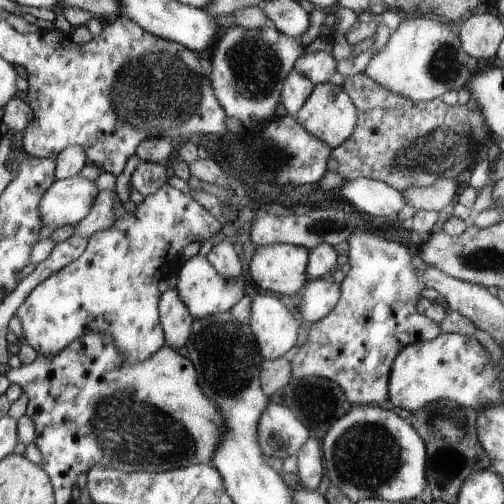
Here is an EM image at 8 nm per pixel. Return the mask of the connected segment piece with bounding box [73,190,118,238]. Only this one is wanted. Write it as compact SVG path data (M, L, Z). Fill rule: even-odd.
M116 190L100 191L94 205L91 206L90 213L82 221L73 225L73 234L88 238L95 232L110 228L116 220L114 206L112 206L115 197L118 197Z

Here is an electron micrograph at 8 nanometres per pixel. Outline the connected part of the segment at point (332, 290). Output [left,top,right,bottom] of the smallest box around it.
[302,278,342,323]

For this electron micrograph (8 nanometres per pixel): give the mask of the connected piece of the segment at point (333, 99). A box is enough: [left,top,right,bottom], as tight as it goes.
[295,83,359,150]

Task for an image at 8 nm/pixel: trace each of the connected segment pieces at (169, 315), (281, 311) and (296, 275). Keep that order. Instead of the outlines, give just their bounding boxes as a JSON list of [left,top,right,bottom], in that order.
[[160,289,194,351],[249,296,298,360],[248,243,308,295]]

